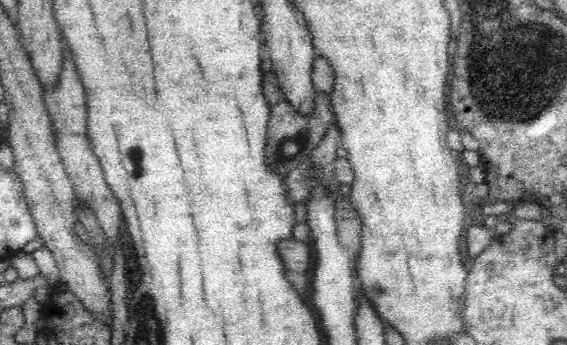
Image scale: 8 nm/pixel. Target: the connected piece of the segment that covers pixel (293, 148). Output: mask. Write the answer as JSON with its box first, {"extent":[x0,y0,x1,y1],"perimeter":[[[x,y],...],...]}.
{"extent":[264,92,333,175],"perimeter":[[[315,92],[313,108],[311,108],[309,116],[299,114],[286,100],[279,100],[277,104],[270,106],[264,160],[266,160],[266,166],[271,169],[271,173],[287,175],[291,170],[298,168],[305,156],[311,154],[327,132],[327,124],[333,122],[333,112],[330,108],[330,103],[330,100],[323,93]]]}

